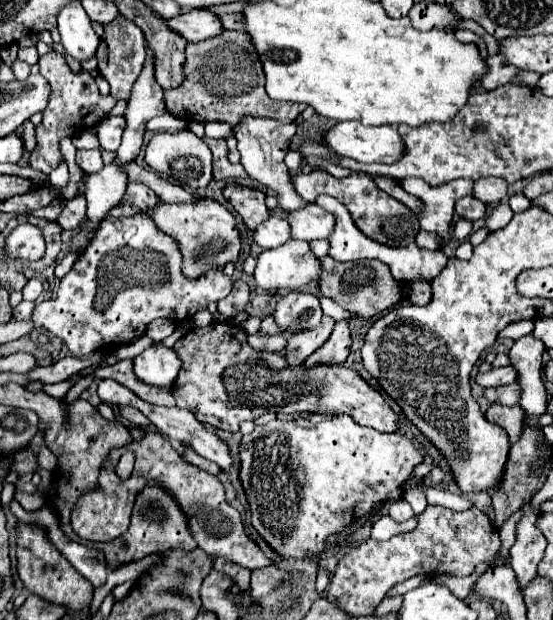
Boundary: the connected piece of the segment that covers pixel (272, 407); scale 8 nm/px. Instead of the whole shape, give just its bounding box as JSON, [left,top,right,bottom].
[174,323,398,433]

